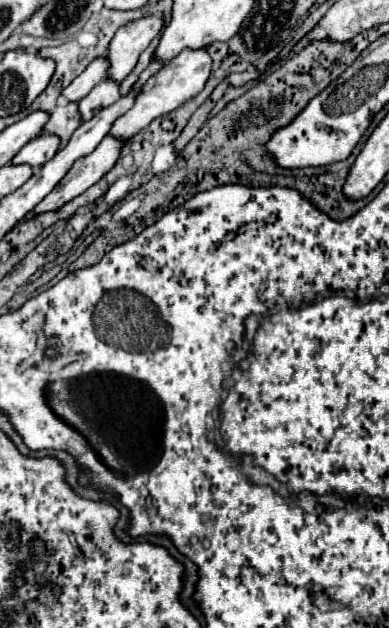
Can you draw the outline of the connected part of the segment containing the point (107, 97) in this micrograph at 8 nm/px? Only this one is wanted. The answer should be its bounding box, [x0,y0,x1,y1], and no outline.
[79,78,121,120]

